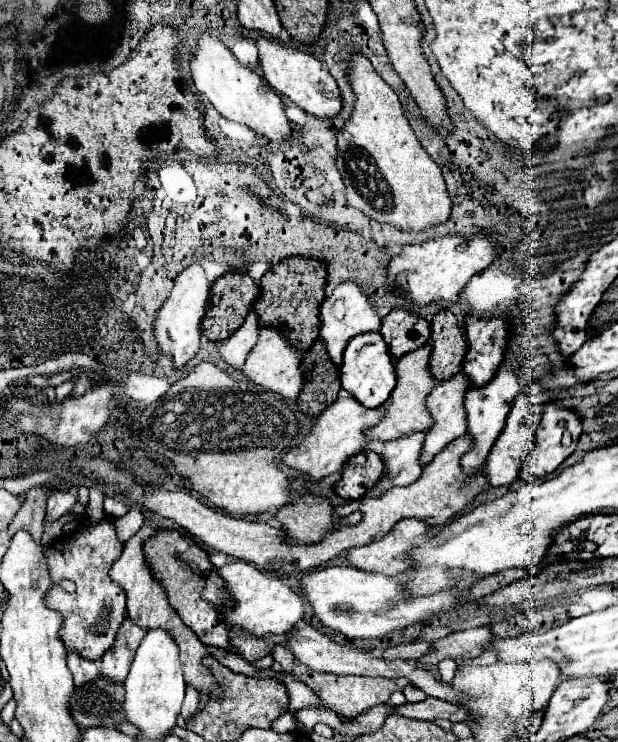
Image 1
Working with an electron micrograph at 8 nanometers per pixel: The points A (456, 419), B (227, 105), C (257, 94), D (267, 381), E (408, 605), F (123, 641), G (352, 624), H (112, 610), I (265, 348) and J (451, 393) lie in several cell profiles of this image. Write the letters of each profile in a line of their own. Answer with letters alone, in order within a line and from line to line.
A J
B C
D I
E G
F
H

